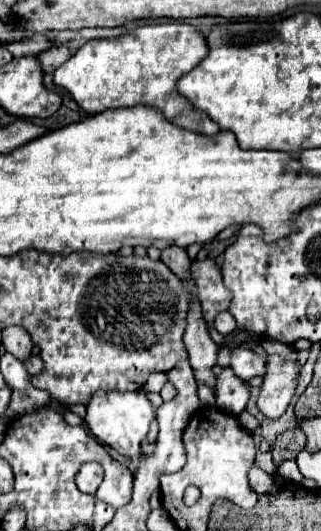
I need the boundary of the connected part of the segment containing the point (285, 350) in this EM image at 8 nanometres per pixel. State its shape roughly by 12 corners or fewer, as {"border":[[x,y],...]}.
{"border":[[262,341],[270,355],[286,355],[292,353],[290,345],[278,341]]}

